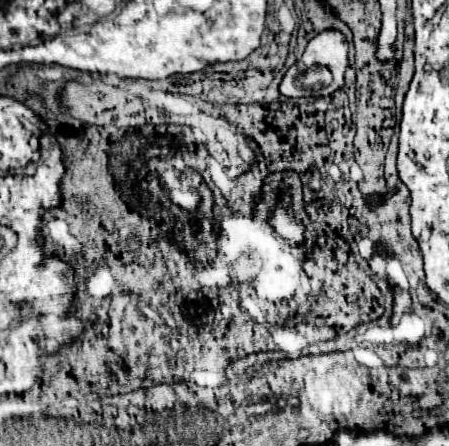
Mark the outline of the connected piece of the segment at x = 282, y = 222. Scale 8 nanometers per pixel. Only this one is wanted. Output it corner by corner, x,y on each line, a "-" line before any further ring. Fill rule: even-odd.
281,193
279,209
273,213
271,225
273,225
273,229
275,229
281,237
285,237
289,243
301,243
301,241
303,241
303,227
295,221
295,217
293,217
293,213
287,209
285,201
287,201
287,193

